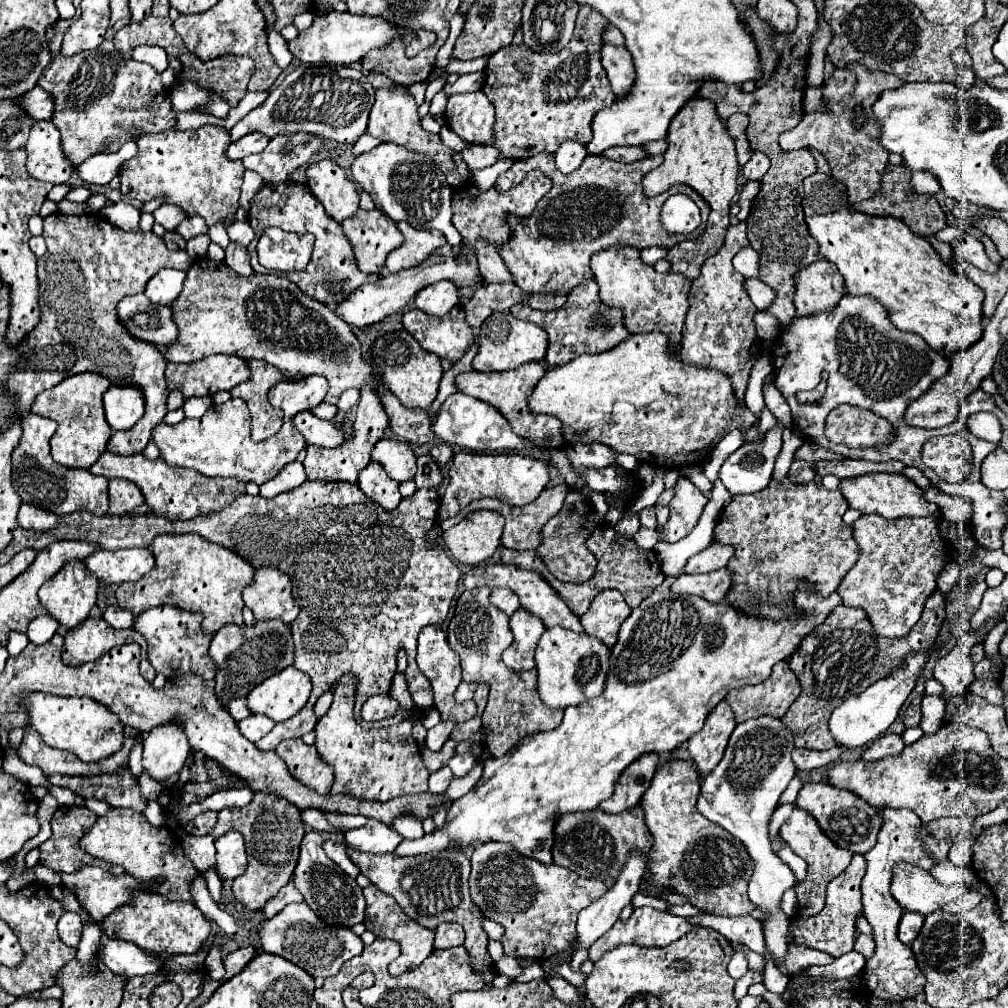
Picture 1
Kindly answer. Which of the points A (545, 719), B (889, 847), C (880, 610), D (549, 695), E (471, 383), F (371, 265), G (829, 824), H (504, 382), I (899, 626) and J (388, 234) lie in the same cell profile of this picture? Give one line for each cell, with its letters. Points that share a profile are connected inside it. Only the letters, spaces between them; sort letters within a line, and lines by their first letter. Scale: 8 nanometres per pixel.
A
B
C I
D
E H
F J
G

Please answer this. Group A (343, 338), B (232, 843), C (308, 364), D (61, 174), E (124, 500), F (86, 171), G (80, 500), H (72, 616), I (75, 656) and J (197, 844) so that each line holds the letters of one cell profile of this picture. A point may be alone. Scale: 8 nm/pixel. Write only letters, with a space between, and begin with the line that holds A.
A C
B
D
E
F
G
H
I
J

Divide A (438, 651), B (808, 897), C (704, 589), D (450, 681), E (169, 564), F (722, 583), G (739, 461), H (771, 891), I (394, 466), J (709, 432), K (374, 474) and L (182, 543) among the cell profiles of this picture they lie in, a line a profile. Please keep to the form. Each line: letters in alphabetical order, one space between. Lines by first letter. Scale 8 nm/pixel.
A D
B
C F
E L
G
H
I
J
K

